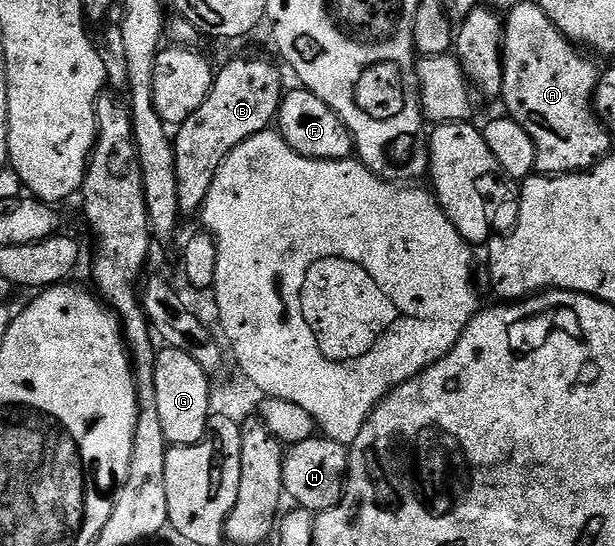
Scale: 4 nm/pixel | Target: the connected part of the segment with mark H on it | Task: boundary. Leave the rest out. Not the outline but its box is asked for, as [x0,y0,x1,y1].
[283,438,350,512]

